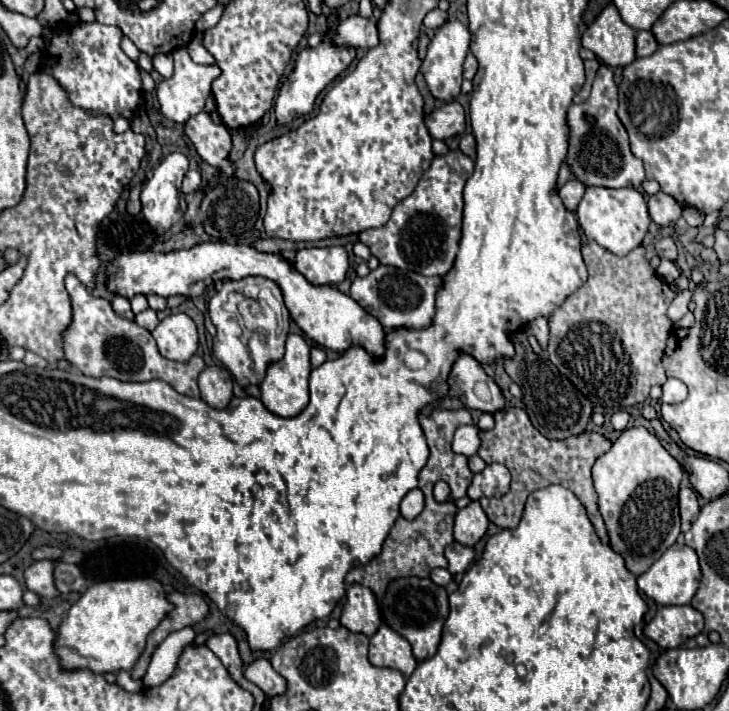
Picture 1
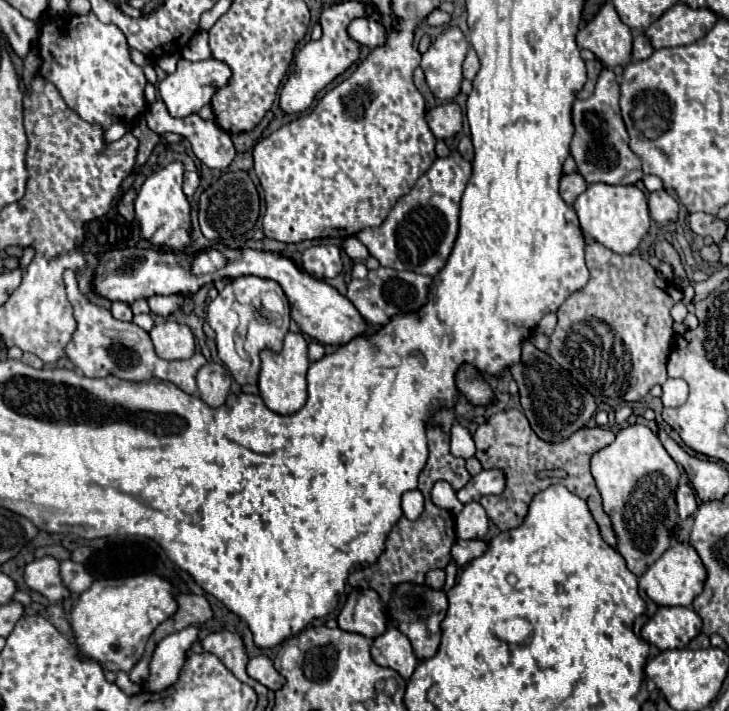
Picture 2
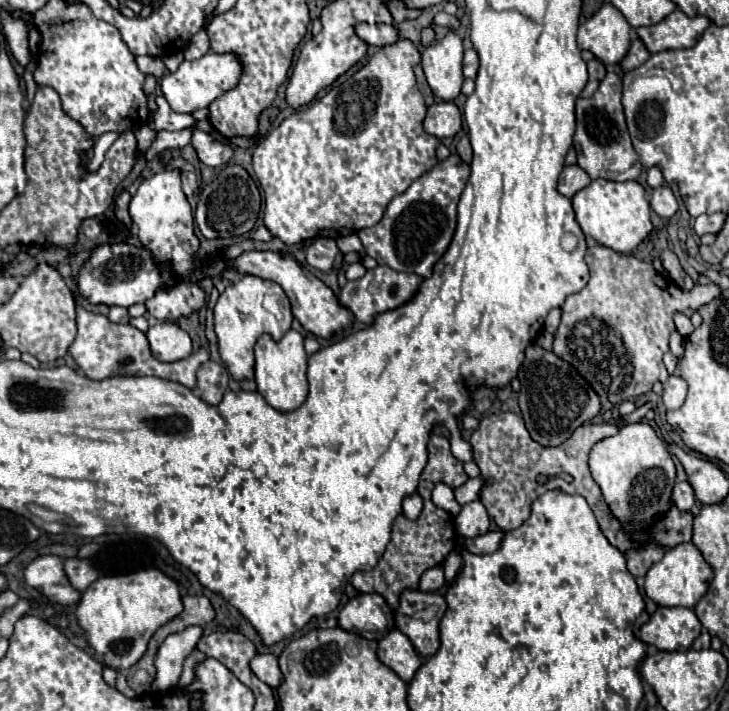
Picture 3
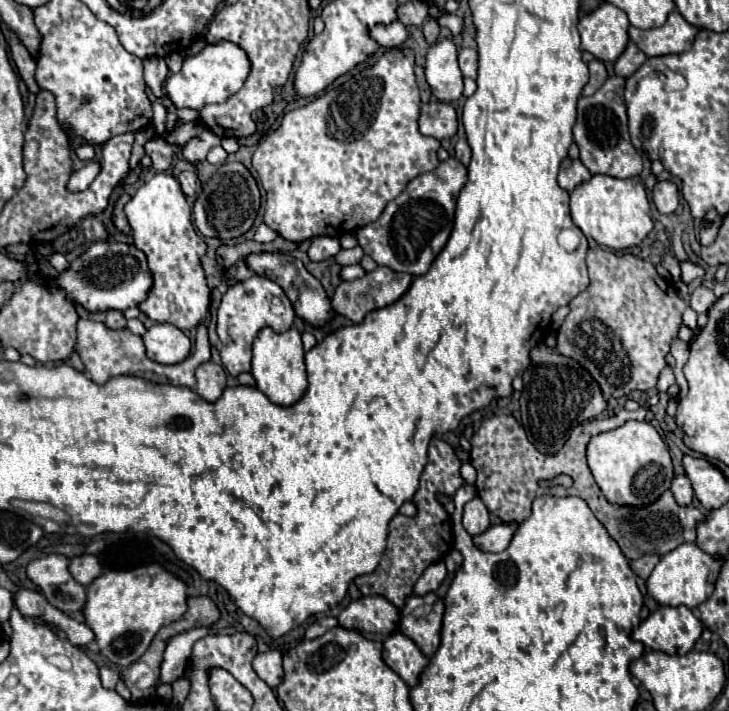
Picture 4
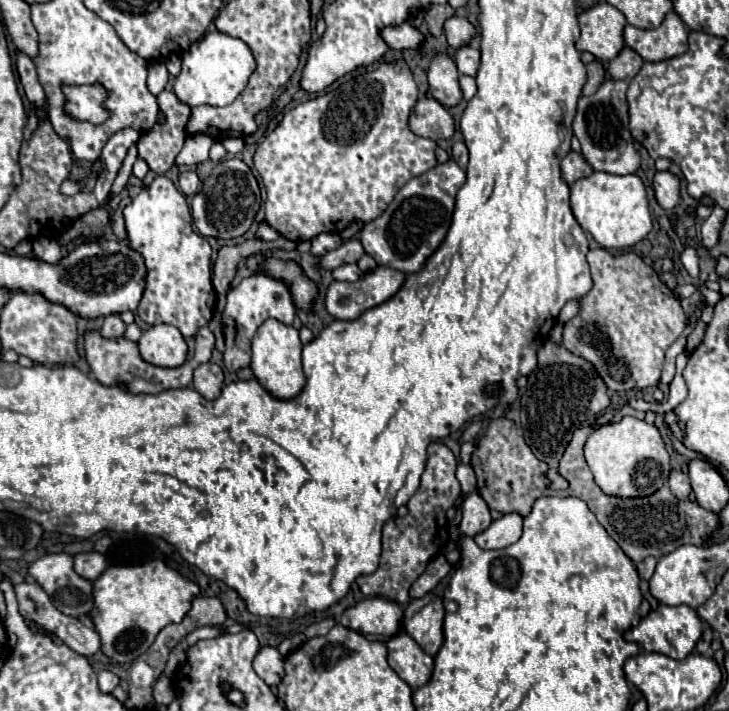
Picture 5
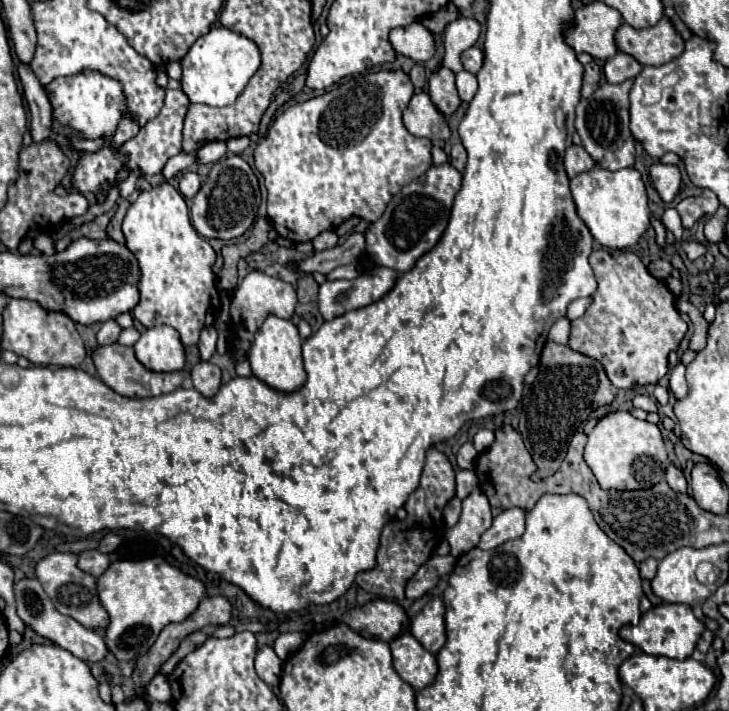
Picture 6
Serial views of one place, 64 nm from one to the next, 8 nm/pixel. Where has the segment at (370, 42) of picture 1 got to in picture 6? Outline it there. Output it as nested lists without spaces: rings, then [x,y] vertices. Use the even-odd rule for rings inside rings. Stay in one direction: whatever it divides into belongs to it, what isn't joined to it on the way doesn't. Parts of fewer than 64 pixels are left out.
[[[412,22],[404,28],[394,28],[388,34],[388,38],[396,52],[400,52],[416,62],[424,62],[434,54],[432,34],[420,22]]]

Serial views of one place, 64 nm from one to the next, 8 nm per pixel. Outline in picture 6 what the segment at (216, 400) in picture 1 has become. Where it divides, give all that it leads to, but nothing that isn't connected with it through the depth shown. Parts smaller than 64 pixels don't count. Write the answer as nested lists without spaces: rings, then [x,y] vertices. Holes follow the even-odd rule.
[[[198,362],[192,368],[192,384],[202,396],[212,398],[218,392],[220,384],[222,384],[222,372],[220,372],[220,368],[216,364]]]

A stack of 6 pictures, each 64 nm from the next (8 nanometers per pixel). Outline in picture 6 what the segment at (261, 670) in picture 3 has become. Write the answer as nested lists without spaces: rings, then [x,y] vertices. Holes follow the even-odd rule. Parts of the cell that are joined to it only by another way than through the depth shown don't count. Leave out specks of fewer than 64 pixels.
[[[264,646],[256,654],[256,674],[268,684],[276,686],[282,676],[282,660],[276,656],[272,646]]]

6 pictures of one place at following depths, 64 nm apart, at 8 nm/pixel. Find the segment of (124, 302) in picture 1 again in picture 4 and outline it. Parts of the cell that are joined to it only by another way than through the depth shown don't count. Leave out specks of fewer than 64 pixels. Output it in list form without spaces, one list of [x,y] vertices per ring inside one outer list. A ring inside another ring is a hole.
[[[108,310],[106,324],[110,328],[126,328],[126,318],[124,318],[124,314],[120,310]]]

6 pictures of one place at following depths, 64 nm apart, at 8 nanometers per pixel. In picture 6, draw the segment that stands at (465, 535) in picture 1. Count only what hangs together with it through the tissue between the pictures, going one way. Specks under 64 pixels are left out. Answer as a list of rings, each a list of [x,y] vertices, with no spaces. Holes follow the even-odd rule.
[[[474,490],[462,502],[462,514],[454,528],[448,530],[446,538],[452,546],[452,556],[462,556],[472,546],[478,544],[480,536],[490,528],[492,512],[486,496],[480,490]]]

